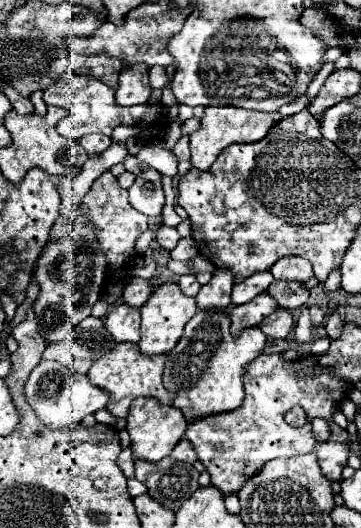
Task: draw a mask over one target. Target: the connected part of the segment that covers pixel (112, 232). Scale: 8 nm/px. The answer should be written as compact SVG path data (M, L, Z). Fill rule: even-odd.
M106 171L102 173L90 187L90 191L84 195L80 209L86 211L88 219L96 225L96 237L106 253L108 265L112 269L122 269L126 263L134 259L134 243L136 239L148 229L148 217L140 215L130 203L128 203L128 191L118 185L118 179Z

